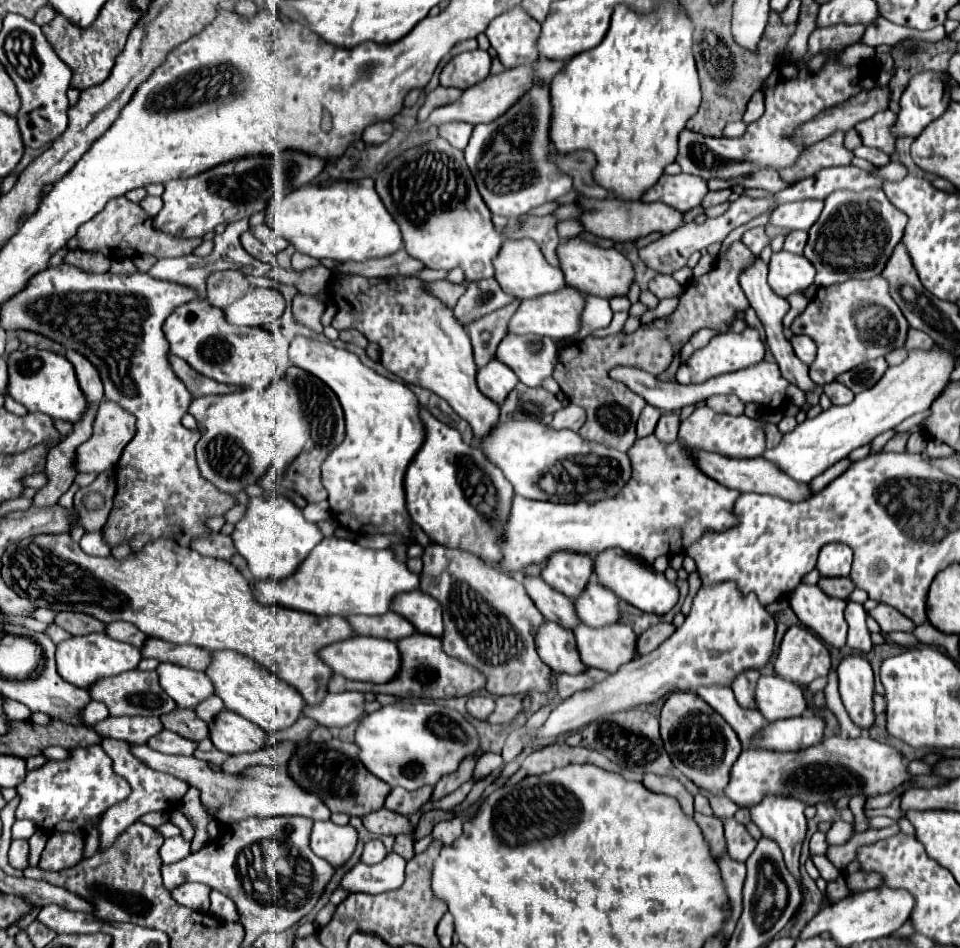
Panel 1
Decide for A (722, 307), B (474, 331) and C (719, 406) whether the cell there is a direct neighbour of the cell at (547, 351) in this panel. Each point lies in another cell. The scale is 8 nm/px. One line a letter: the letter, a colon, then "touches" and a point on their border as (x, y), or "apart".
A: touches (555, 363)
B: touches (498, 344)
C: apart

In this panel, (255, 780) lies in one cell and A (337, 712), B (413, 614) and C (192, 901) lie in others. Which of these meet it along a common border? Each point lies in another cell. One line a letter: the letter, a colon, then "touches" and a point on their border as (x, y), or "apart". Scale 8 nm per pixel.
A: apart
B: apart
C: apart

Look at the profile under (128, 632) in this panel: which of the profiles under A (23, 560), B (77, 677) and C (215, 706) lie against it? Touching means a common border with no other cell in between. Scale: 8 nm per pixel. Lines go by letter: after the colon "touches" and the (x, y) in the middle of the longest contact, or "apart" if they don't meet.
A: touches (131, 624)
B: touches (122, 641)
C: apart

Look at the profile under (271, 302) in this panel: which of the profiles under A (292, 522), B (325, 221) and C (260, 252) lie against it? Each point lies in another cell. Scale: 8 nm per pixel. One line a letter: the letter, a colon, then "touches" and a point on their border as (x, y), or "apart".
A: apart
B: apart
C: apart

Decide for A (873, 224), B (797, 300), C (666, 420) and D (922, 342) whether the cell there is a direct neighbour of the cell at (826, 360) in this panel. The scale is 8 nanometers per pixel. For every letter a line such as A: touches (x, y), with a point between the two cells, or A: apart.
A: touches (850, 279)
B: touches (799, 314)
C: apart
D: touches (905, 337)

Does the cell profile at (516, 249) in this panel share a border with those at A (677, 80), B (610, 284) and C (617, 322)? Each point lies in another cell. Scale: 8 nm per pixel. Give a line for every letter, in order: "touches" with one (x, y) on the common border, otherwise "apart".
A: apart
B: touches (563, 275)
C: apart

